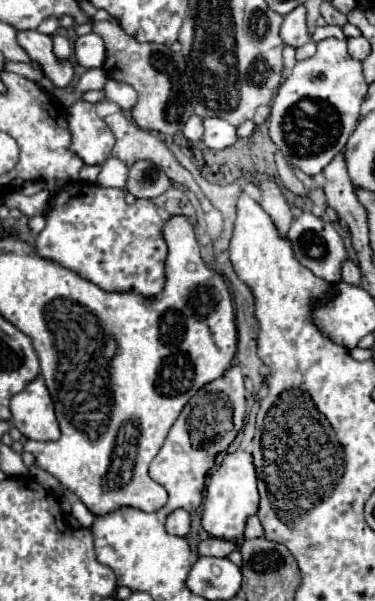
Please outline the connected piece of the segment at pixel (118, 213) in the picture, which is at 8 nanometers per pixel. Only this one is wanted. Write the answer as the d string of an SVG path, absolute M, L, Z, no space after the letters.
M75 182L53 194L45 218L47 226L35 240L39 256L55 260L103 290L133 290L143 296L161 292L167 244L161 236L163 218L149 200L127 204L121 188Z

